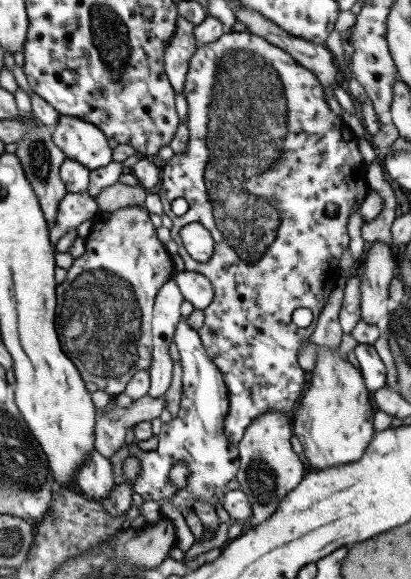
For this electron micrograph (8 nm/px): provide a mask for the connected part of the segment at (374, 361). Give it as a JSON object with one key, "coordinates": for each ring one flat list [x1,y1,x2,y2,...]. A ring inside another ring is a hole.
{"coordinates":[[360,344,354,348,354,356,360,364,360,371,367,389,374,394,375,390,382,388,386,384,386,366,380,359,374,345]]}

